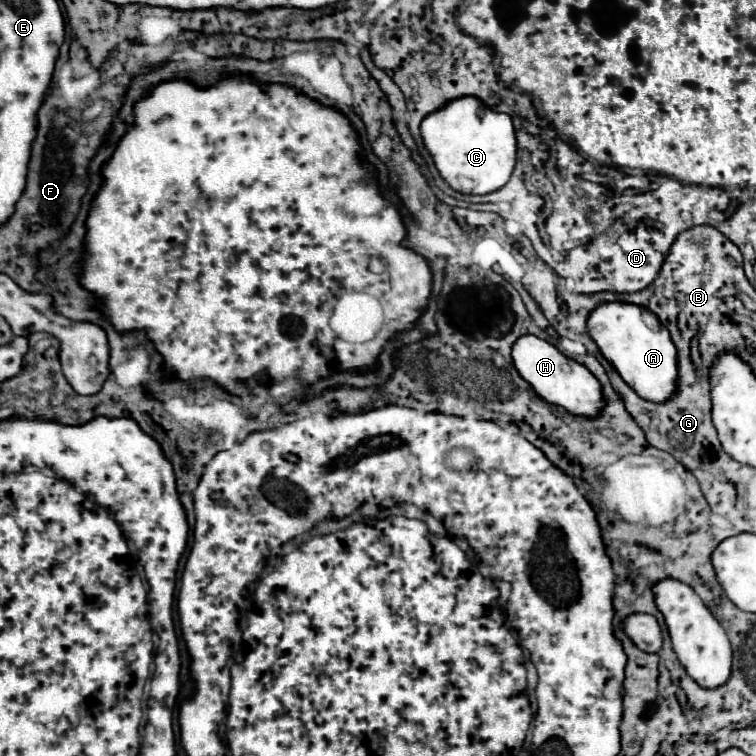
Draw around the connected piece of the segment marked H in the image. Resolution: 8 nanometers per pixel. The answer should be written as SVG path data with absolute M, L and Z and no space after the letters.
M525 335L517 339L513 345L513 363L521 377L525 377L525 381L533 385L539 397L543 397L547 403L567 409L571 415L595 419L605 409L605 397L599 379L585 365L569 359L549 341L535 335Z

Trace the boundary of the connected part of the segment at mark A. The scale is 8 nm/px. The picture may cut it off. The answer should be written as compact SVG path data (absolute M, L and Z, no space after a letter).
M605 303L593 309L587 325L589 335L599 345L603 357L639 397L653 403L665 403L677 393L677 347L665 325L661 325L649 309L633 303Z

